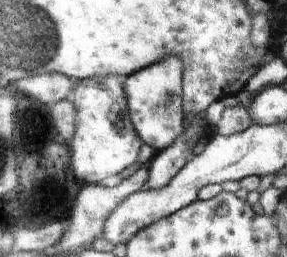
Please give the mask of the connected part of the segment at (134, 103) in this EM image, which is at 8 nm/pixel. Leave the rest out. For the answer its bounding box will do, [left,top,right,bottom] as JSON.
[123,57,185,151]

